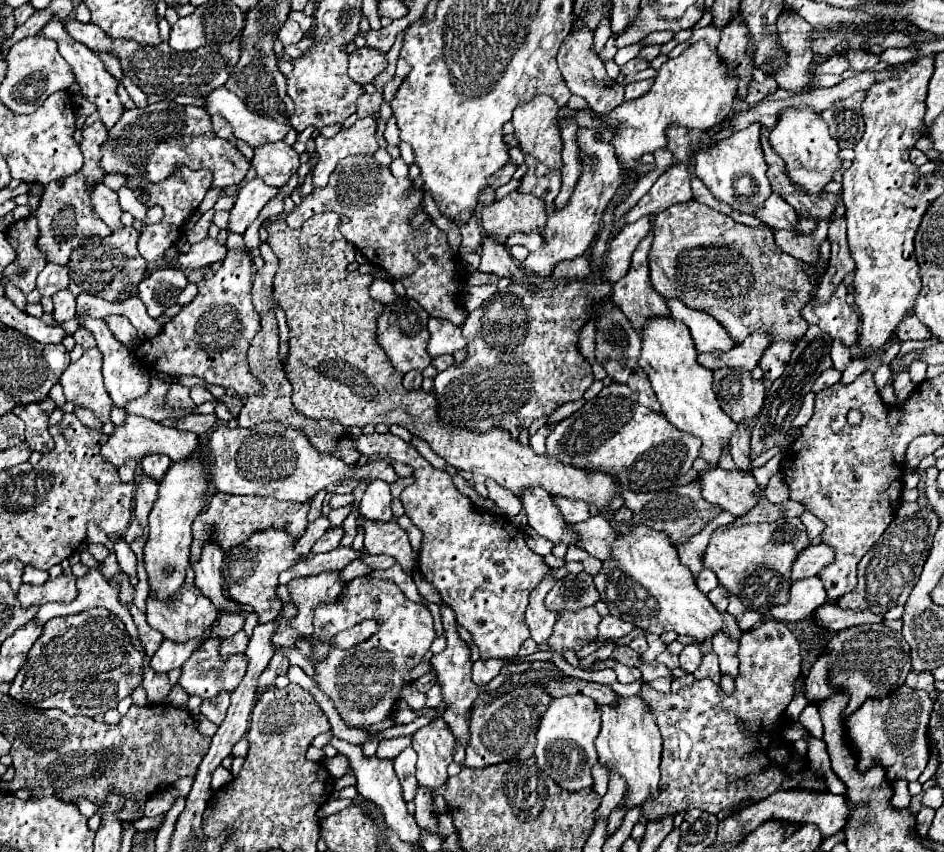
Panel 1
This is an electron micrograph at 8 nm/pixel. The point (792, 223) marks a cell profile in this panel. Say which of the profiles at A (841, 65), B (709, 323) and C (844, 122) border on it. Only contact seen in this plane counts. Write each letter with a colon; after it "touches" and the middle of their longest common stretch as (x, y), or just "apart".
A: apart
B: apart
C: apart

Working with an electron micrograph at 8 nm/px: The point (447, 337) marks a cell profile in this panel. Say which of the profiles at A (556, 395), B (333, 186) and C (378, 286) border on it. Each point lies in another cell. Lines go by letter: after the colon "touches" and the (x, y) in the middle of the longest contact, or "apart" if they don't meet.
A: touches (463, 337)
B: touches (446, 320)
C: apart

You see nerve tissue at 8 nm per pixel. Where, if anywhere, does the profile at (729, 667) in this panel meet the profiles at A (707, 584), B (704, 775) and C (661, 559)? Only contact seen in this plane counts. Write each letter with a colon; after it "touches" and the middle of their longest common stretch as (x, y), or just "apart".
A: apart
B: touches (738, 661)
C: touches (724, 636)

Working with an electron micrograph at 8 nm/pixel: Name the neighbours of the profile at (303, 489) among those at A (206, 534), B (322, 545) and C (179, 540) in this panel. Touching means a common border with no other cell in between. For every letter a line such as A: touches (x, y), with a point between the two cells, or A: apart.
A: touches (260, 496)
B: apart
C: touches (208, 479)

